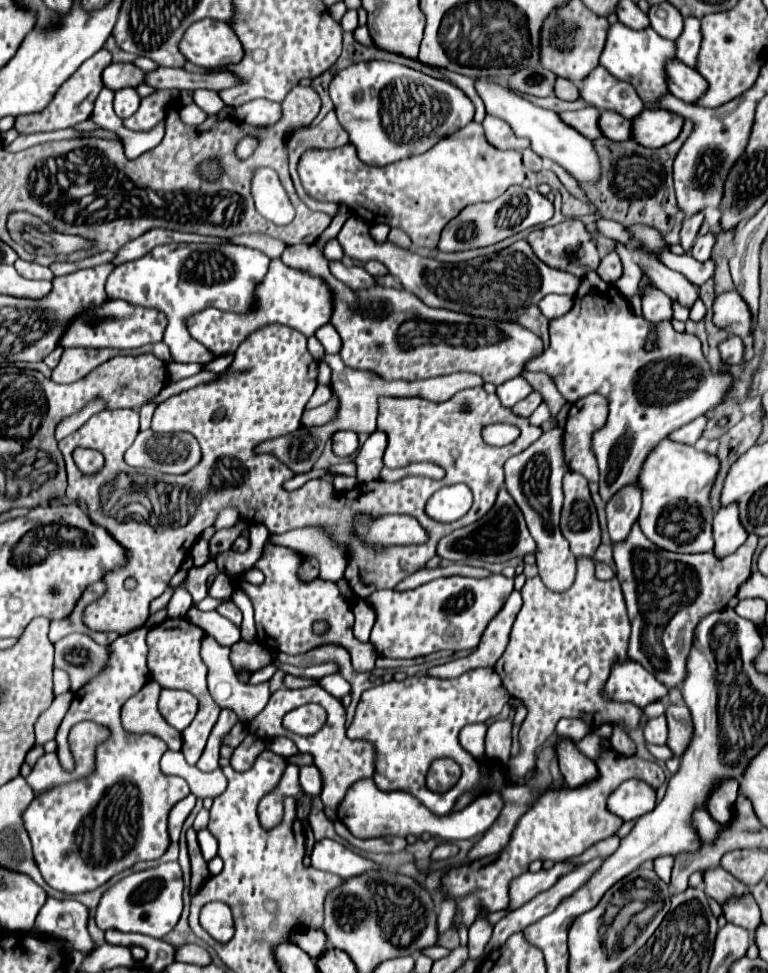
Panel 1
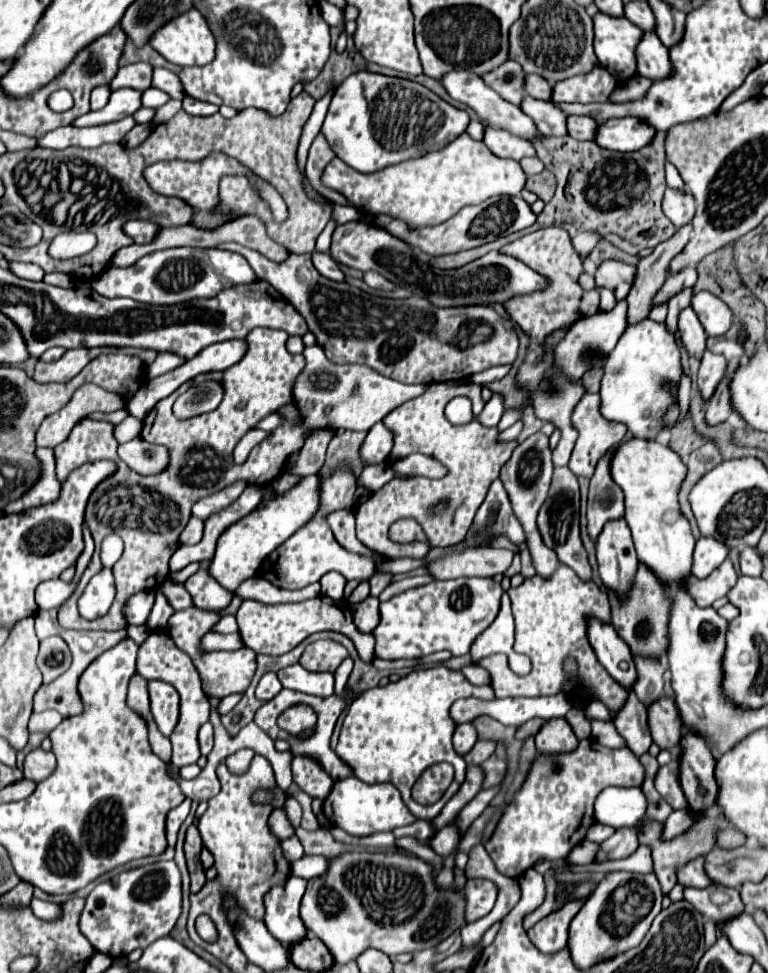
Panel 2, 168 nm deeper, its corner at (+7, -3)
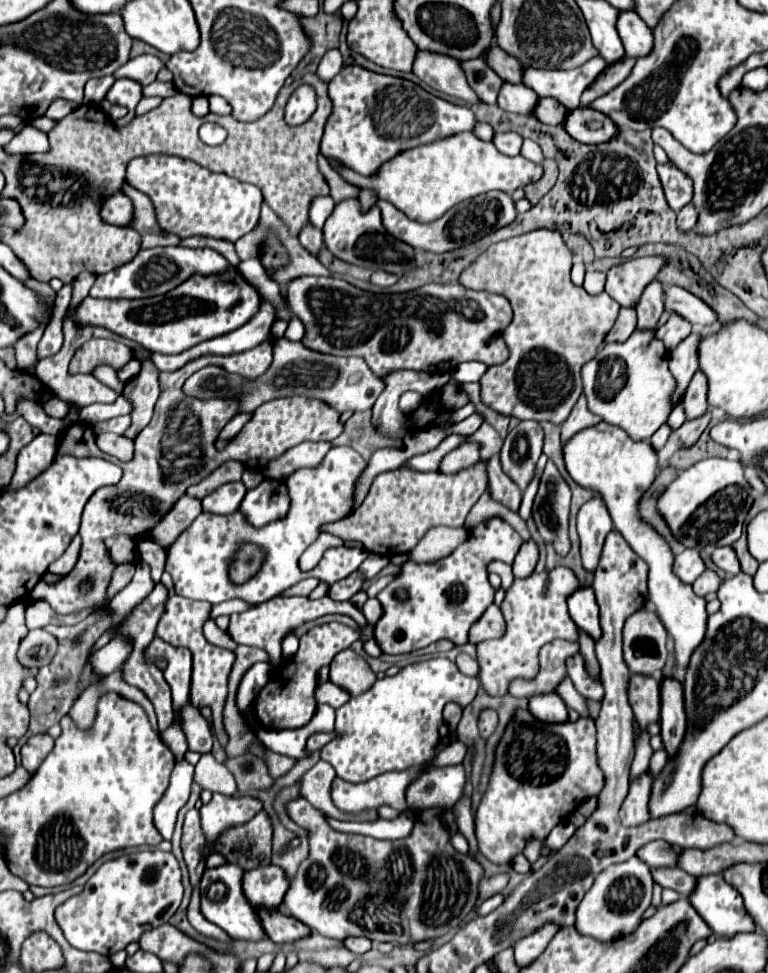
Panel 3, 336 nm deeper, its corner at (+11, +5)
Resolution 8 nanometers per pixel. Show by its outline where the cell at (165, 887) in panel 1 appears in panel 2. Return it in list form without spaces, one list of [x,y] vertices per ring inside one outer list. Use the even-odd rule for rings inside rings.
[[[156,861],[132,871],[124,871],[110,881],[98,883],[94,891],[86,897],[86,907],[80,917],[80,929],[92,943],[92,947],[108,957],[126,957],[134,949],[146,949],[156,939],[168,935],[178,921],[182,911],[182,881],[180,871],[174,861]]]

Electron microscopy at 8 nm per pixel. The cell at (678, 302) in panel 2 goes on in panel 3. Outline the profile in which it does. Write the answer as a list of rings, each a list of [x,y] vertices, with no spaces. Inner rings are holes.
[[[670,313],[668,323],[662,325],[662,327],[658,327],[656,333],[658,333],[658,339],[664,341],[666,349],[672,351],[678,345],[678,341],[682,341],[686,335],[692,333],[692,325],[686,319],[678,317],[676,313]]]

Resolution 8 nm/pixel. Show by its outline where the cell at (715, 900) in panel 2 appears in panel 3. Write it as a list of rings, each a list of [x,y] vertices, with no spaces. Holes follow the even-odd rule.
[[[678,867],[650,869],[650,871],[654,877],[654,883],[658,883],[660,887],[670,887],[670,889],[678,891],[682,897],[688,897],[696,885],[696,877],[688,877],[688,873],[682,873],[682,869],[678,869]]]

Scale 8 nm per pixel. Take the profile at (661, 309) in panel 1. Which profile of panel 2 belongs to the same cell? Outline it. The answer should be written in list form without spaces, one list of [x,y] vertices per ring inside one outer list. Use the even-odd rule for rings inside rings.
[[[648,317],[638,325],[630,325],[604,365],[600,387],[602,415],[610,421],[624,423],[634,437],[654,437],[664,427],[662,415],[674,401],[668,389],[662,387],[662,381],[668,379],[678,385],[680,373],[680,351],[666,321],[658,323]]]

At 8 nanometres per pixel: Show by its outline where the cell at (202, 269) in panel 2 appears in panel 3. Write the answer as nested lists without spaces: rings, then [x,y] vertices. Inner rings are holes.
[[[154,247],[154,249],[140,249],[138,255],[104,275],[96,277],[96,283],[90,289],[90,297],[100,297],[100,299],[142,299],[142,297],[154,297],[154,295],[164,295],[178,287],[182,281],[188,277],[202,273],[220,273],[226,269],[228,263],[226,259],[212,251],[212,249],[184,249],[184,247]]]

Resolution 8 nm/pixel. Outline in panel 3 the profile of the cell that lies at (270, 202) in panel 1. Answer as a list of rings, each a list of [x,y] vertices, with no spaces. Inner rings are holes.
[[[164,153],[136,157],[128,163],[126,181],[150,197],[158,225],[182,239],[202,235],[236,243],[254,229],[260,217],[262,193],[256,185],[246,185],[228,175],[212,173],[182,157]]]

